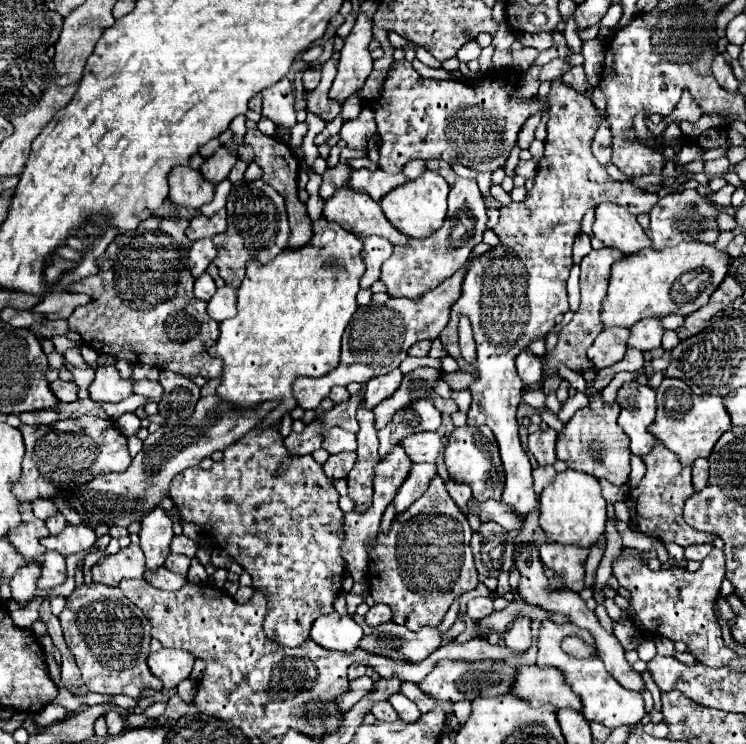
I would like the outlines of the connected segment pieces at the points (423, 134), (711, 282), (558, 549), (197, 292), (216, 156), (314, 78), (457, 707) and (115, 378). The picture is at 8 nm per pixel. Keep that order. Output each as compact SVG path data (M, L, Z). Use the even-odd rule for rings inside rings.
M408 60L392 64L384 80L380 98L372 104L380 134L380 160L384 172L398 174L410 160L444 160L462 164L476 172L502 168L516 146L524 122L548 108L548 100L538 96L518 98L520 70L492 70L484 74L484 84L468 80L430 80L416 74Z
M680 242L672 248L644 252L622 258L612 266L608 294L602 304L604 328L630 328L644 318L662 318L668 314L688 316L702 308L728 272L728 256L702 242Z
M546 542L540 548L540 558L546 568L554 570L556 574L564 576L566 586L572 592L582 592L584 590L584 564L588 558L590 548L574 546L574 544L556 544L556 542Z
M204 272L204 274L196 280L196 284L194 284L194 296L196 296L198 300L210 302L210 298L214 296L214 292L216 292L216 284L214 284L214 280Z
M220 146L210 158L204 160L204 164L200 166L200 172L206 176L206 180L210 180L212 184L218 184L220 180L224 180L228 176L228 172L236 164L236 160L238 160L236 152Z
M308 68L306 72L304 72L304 78L302 78L302 82L304 82L304 88L306 90L314 90L316 86L318 86L318 82L320 82L320 70L314 70L314 68Z
M468 700L456 702L454 704L454 716L458 718L458 726L462 726L468 720L468 716L470 716L470 702Z
M98 366L92 384L88 386L92 400L120 402L132 396L132 380L122 380L116 366Z

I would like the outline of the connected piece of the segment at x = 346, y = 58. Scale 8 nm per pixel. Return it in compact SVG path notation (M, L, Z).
M360 12L340 52L342 56L338 64L338 74L328 92L330 100L344 104L348 96L362 90L366 78L372 72L372 58L368 52L370 40L372 40L372 20Z

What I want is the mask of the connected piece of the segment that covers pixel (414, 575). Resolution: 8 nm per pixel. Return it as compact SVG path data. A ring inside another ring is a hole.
M434 476L428 490L402 514L392 520L388 534L378 532L378 538L368 544L368 586L370 596L388 604L394 612L394 622L406 626L408 630L420 630L424 626L438 626L448 612L454 598L470 592L478 586L478 572L474 566L472 550L470 550L470 524L466 514L456 506L456 502L448 496L444 488L444 480Z

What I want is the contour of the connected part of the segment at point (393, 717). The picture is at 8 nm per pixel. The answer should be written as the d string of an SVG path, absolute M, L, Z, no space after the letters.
M380 702L372 708L372 714L382 720L382 722L396 722L400 716L394 712L394 708L390 706L390 702Z

